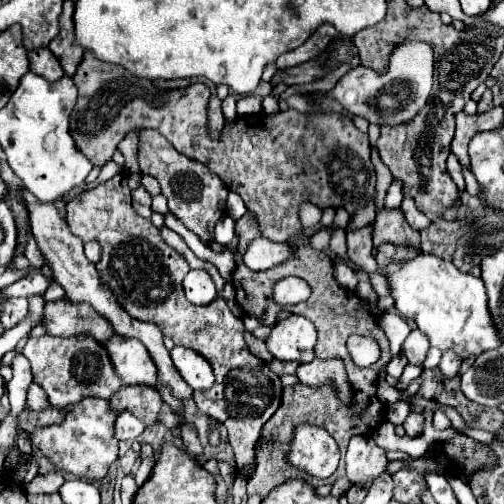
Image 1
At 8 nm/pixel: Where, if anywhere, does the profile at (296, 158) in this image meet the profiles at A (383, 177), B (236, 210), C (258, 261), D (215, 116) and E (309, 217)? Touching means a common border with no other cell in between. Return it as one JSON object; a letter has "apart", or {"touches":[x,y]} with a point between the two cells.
{"A":{"touches":[374,170]},"B":{"touches":[241,199]},"C":{"touches":[271,240]},"D":{"touches":[207,115]},"E":{"touches":[299,210]}}

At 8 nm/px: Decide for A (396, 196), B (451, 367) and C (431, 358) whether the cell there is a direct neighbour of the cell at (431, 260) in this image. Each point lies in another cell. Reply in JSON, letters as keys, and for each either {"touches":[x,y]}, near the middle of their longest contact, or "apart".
{"A":"apart","B":{"touches":[455,353]},"C":{"touches":[438,348]}}

